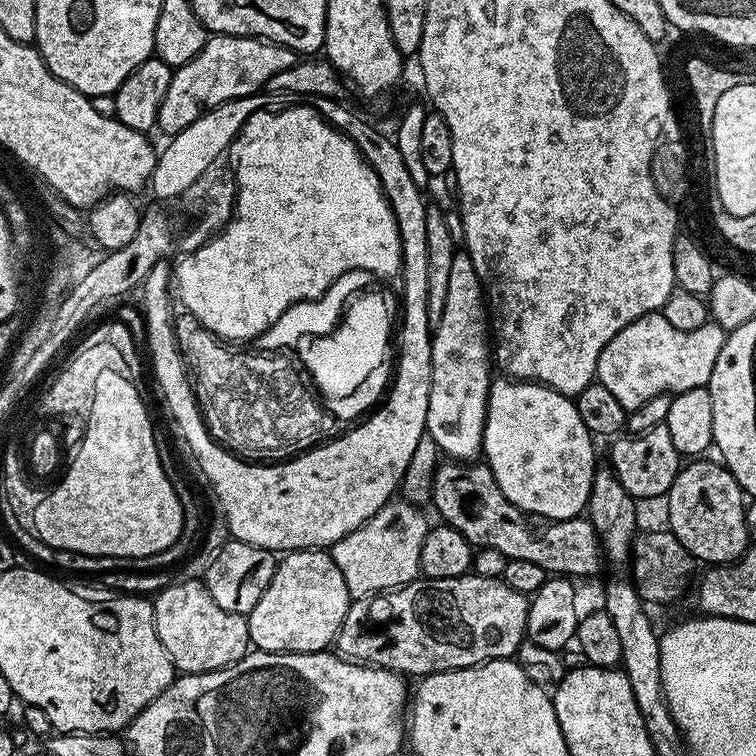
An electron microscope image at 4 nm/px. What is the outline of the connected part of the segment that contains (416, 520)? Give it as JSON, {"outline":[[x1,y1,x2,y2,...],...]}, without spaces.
{"outline":[[393,498,374,514,374,518,332,545,330,555,338,570,342,570,342,578,346,578,349,597,368,598,401,588,420,576,422,542,430,527,420,511,417,505,404,498]]}

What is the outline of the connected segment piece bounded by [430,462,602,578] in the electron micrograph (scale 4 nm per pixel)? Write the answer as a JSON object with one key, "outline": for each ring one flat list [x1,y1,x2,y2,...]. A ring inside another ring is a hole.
{"outline":[[440,462,432,478,432,490,430,504,436,507,436,512,443,523,450,525,454,530,462,533,477,549,489,548,496,550,499,554,507,557,508,560,521,560,522,562,534,562,542,566,546,574,567,576,592,576,602,564,602,551,600,539,596,530,588,518,577,518,574,520,557,520,549,523,548,528,541,532,535,532,527,524,525,517,519,508,513,506,502,494,494,474,490,471,487,463,484,462]]}

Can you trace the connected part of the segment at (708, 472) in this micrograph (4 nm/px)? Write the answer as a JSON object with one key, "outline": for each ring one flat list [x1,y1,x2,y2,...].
{"outline":[[693,459,678,471,667,493,668,530,699,563,706,562,708,566,732,564,743,557,750,546,744,514,746,498,732,472,721,463,708,459]]}

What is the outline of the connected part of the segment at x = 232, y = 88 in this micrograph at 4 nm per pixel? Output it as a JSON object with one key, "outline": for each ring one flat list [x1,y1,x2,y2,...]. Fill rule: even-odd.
{"outline":[[209,35,200,53,193,60,173,71,170,78,170,90,166,90,166,98,162,98,162,106,158,110,156,128,164,131,165,137,174,137,182,130,186,130,190,122,202,118,202,114,226,102,237,100,240,96,256,96,259,88,263,89,268,85,270,78,274,78,274,74,282,74,282,70,292,68,296,63,298,63,297,53,280,44,270,44,267,40,261,40,255,36]]}

